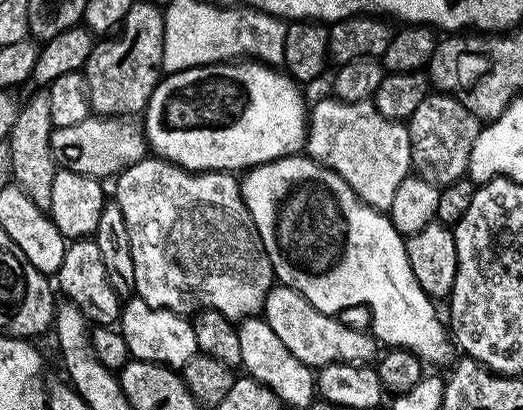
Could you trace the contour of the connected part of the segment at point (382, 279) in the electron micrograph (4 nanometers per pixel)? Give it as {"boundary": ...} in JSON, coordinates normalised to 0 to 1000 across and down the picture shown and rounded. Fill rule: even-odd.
{"boundary":[[[585,376],[541,380],[537,390],[518,390],[514,400],[493,400],[488,410],[472,412],[459,439],[459,471],[467,485],[470,512],[482,534],[482,554],[489,559],[489,576],[497,585],[499,600],[505,602],[505,617],[516,629],[520,671],[541,700],[564,702],[600,749],[629,766],[658,766],[650,761],[662,759],[663,751],[704,751],[706,766],[711,768],[709,817],[728,841],[742,849],[780,849],[801,878],[809,878],[813,890],[826,893],[826,888],[849,885],[855,890],[866,876],[868,839],[860,827],[859,802],[853,798],[851,783],[847,790],[834,773],[836,744],[826,724],[813,717],[807,698],[799,698],[799,678],[792,678],[792,659],[784,659],[784,639],[776,620],[774,578],[767,576],[761,561],[753,561],[753,551],[742,539],[740,524],[728,510],[709,507],[706,498],[692,493],[685,483],[685,473],[677,473],[677,463],[669,463],[669,454],[662,454],[658,437],[641,415],[616,405],[604,390],[595,390]]]}

